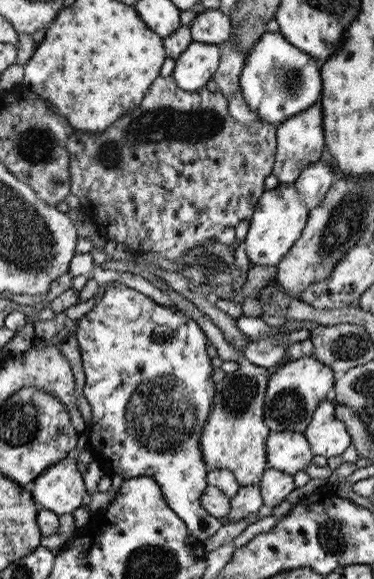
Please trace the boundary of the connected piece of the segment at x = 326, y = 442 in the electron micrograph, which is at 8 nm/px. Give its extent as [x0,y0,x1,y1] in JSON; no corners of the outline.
[303,397,351,458]

